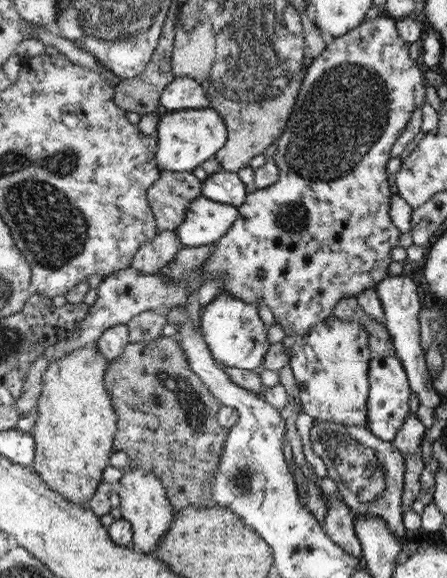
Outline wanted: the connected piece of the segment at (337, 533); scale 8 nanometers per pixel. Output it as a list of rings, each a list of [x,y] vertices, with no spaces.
[[[326,497],[329,508],[323,527],[330,534],[331,539],[337,541],[350,555],[363,560],[363,545],[354,530],[355,519],[351,510],[343,500]]]

